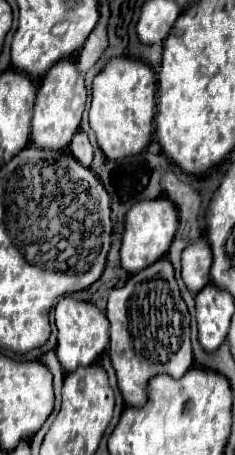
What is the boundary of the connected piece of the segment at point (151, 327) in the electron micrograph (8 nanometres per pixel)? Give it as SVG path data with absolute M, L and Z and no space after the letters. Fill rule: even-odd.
M168 258L128 278L122 288L110 292L106 318L110 322L110 360L116 370L118 388L128 406L146 404L148 380L158 374L182 378L194 358L190 348L190 314L180 296L174 268Z

